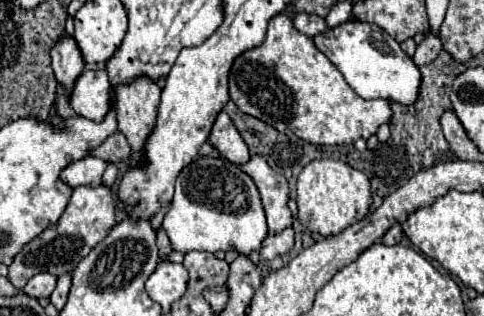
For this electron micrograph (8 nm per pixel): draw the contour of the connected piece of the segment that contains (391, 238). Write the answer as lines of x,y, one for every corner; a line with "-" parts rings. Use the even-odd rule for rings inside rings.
396,224
396,226
392,226
392,228
390,228
390,230
384,234
382,242
384,242
386,246
392,246
392,244
398,244
398,242
402,240
402,236
404,236
404,232
402,232
400,224

